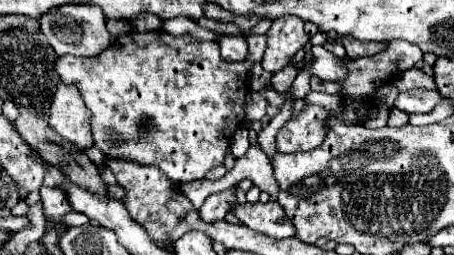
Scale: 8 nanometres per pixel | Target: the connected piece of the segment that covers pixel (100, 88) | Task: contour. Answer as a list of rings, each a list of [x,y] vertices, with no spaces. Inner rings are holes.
[[[165,30],[153,32],[127,32],[119,36],[109,50],[101,52],[93,58],[77,58],[77,56],[61,56],[57,60],[57,74],[67,84],[77,84],[85,104],[93,112],[93,140],[95,148],[99,148],[105,156],[111,158],[133,158],[141,164],[159,166],[167,178],[173,182],[193,182],[203,178],[211,168],[221,166],[225,152],[229,150],[229,136],[245,120],[245,98],[249,94],[247,76],[251,66],[261,60],[265,52],[265,34],[249,36],[249,58],[245,62],[229,64],[219,54],[217,42],[201,42],[189,34],[171,36]],[[143,116],[153,118],[153,130],[149,134],[141,134],[137,130],[137,122]]]

